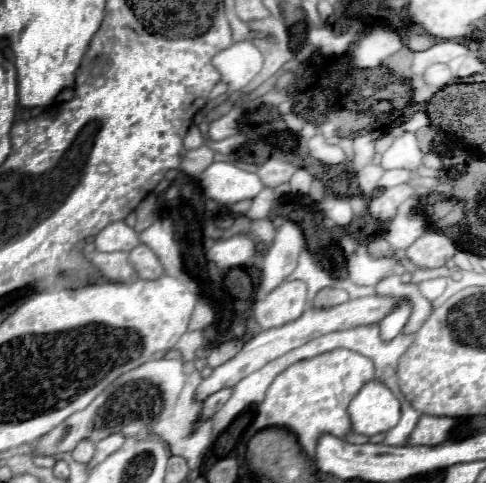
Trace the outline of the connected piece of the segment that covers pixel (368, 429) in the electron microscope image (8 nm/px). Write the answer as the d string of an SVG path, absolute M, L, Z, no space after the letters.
M370 381L350 401L348 415L354 433L372 437L386 433L400 421L400 401L384 383Z

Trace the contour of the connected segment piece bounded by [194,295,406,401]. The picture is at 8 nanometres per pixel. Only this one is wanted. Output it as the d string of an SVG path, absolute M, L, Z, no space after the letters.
M372 295L372 297L362 297L362 299L352 299L352 301L346 301L342 305L334 305L334 307L308 307L304 311L302 317L298 317L296 321L290 321L282 327L274 327L274 329L268 329L268 331L260 331L256 337L252 337L240 351L238 355L234 355L230 361L218 365L200 385L198 385L198 391L194 395L198 395L198 399L206 399L210 397L212 393L220 391L220 389L226 389L226 387L234 387L242 377L254 373L256 369L264 367L268 361L274 361L278 359L280 355L316 339L316 337L322 337L326 333L332 333L332 331L344 331L344 329L352 329L352 327L360 327L360 325L372 325L372 323L380 323L396 305L400 305L406 297L378 297L378 295Z

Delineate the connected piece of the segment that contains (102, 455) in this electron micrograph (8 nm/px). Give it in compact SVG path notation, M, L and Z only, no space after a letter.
M112 435L110 439L98 441L98 443L96 443L96 453L94 453L90 465L96 465L96 463L100 463L102 459L106 459L110 453L116 453L116 449L122 449L122 447L124 447L122 443L124 443L124 437L118 437L118 435L116 435L116 437Z

